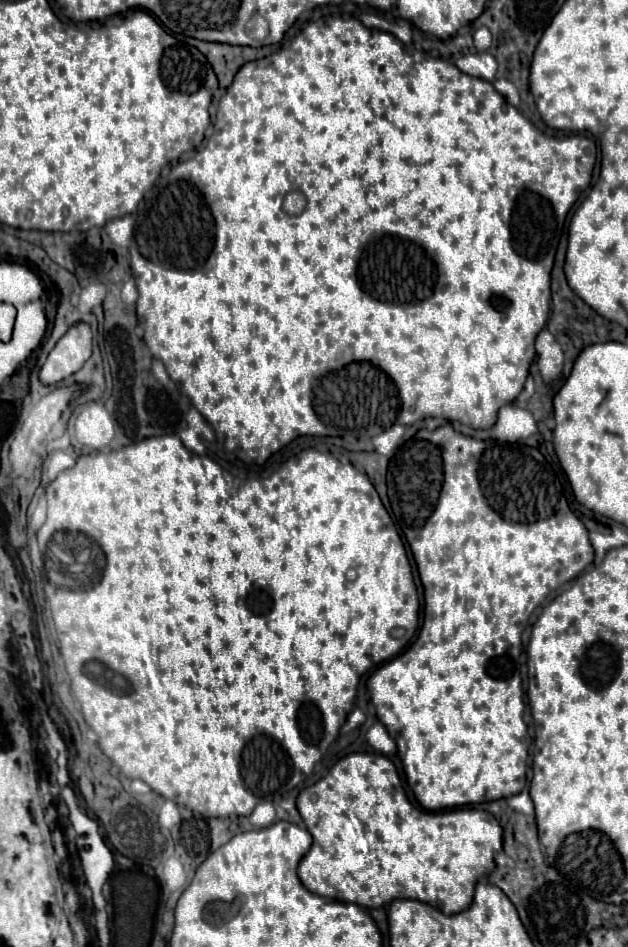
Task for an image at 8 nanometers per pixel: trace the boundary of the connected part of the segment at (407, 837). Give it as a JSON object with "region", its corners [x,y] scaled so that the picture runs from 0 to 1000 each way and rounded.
{"region":[[[557,796],[545,803],[535,805],[535,809],[525,813],[522,819],[516,819],[510,826],[503,826],[500,830],[494,832],[484,832],[475,841],[475,857],[478,862],[484,864],[487,868],[487,874],[490,879],[497,881],[500,889],[497,889],[497,895],[490,898],[490,902],[481,906],[478,914],[475,914],[475,925],[481,929],[481,933],[506,944],[506,946],[516,946],[516,948],[529,948],[529,950],[541,950],[541,952],[561,952],[561,955],[570,955],[576,959],[608,959],[608,957],[621,957],[627,950],[637,950],[637,948],[646,948],[646,950],[666,950],[666,952],[675,952],[675,955],[685,955],[688,959],[701,961],[704,965],[710,967],[720,967],[720,965],[729,965],[729,963],[739,963],[748,959],[752,950],[755,950],[755,938],[761,933],[761,929],[768,925],[777,925],[787,917],[790,917],[790,904],[793,900],[799,900],[803,895],[803,881],[799,881],[799,872],[793,870],[793,866],[774,857],[774,855],[758,855],[758,853],[729,853],[729,855],[710,855],[710,857],[682,857],[682,855],[672,855],[672,853],[662,853],[653,849],[643,832],[640,832],[640,826],[634,822],[634,815],[627,811],[627,807],[608,798],[608,796]]]}

